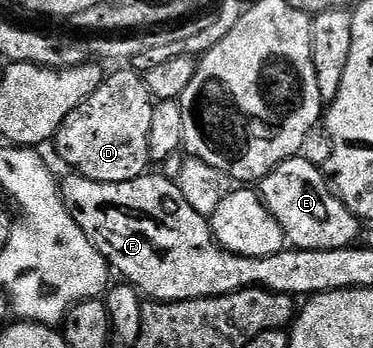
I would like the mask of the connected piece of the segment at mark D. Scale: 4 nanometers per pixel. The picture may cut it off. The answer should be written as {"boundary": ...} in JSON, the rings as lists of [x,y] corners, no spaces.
{"boundary":[[[134,70],[126,71],[110,73],[103,85],[61,122],[53,147],[72,173],[97,182],[129,182],[148,171],[147,164],[152,163],[149,125],[155,104],[146,79]]]}

